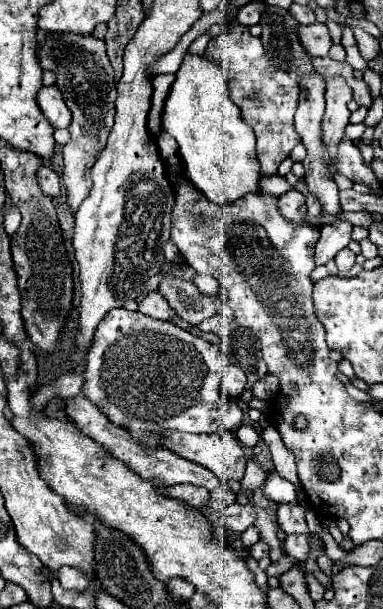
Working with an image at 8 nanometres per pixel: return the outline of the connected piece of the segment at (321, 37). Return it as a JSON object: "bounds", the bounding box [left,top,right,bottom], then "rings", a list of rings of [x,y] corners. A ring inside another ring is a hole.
{"bounds":[297,23,331,57],"rings":[[[313,23],[313,25],[299,25],[297,27],[297,37],[303,45],[303,49],[309,55],[317,55],[317,57],[325,57],[331,49],[331,37],[325,25],[321,23]]]}

